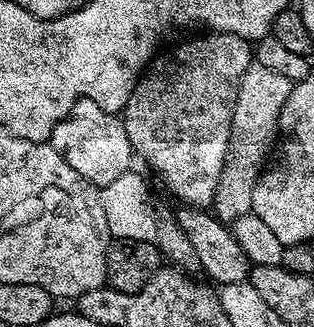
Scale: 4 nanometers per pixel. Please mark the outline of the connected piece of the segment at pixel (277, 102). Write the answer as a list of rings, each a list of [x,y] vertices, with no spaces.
[[[255,62],[248,66],[245,75],[242,76],[238,100],[235,101],[234,118],[231,120],[227,159],[212,205],[213,214],[224,225],[233,225],[240,217],[252,211],[256,179],[262,172],[266,150],[273,142],[274,136],[276,137],[281,110],[289,99],[293,85],[288,77]]]

